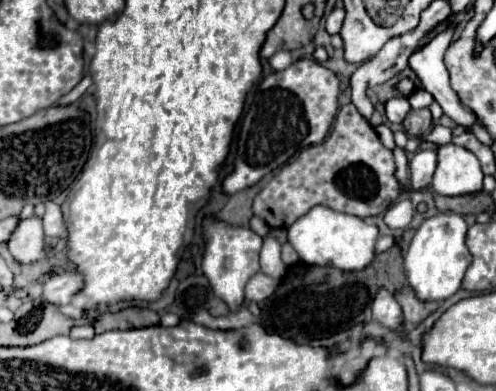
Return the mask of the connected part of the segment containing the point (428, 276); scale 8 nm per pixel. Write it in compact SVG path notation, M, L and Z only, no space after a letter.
M439 213L421 223L411 239L411 245L405 255L405 275L407 285L415 291L419 301L445 301L455 295L461 287L463 275L471 263L471 253L465 245L467 223L457 213Z

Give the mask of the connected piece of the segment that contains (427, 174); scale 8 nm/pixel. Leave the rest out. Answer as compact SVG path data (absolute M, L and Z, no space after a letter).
M435 149L417 151L413 155L413 159L409 161L409 169L411 169L411 185L415 191L431 185L435 167L437 167L437 151Z

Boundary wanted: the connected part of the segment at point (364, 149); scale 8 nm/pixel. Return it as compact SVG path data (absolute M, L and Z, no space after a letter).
M347 103L339 109L325 141L305 147L255 195L253 213L269 227L279 229L293 225L315 205L357 217L373 217L385 213L399 197L399 191L393 153L383 147L375 129L357 107Z

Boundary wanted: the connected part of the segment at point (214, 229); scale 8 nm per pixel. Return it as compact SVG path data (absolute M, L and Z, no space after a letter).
M205 219L203 229L205 229L205 239L207 239L205 257L203 257L203 273L209 279L213 293L221 301L227 303L231 313L235 313L243 307L245 283L259 271L259 253L261 253L263 239L259 235L255 235L253 231L229 227L215 219Z

